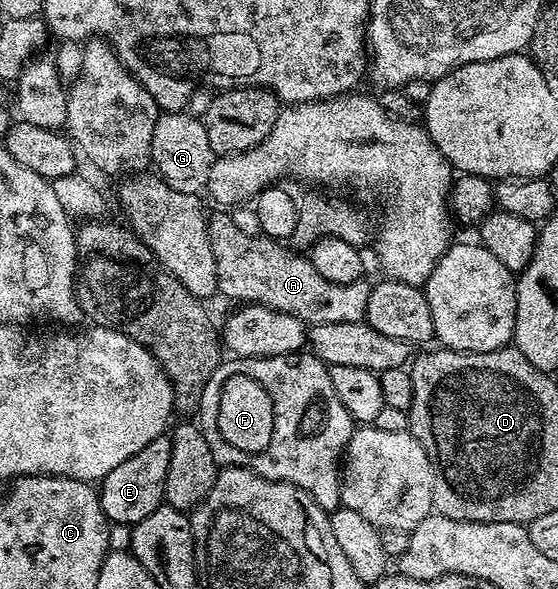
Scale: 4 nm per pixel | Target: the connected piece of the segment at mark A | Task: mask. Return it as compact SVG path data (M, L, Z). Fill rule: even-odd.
M225 212L209 218L209 240L215 256L217 289L234 298L237 304L270 306L287 312L309 326L319 324L355 324L365 321L370 283L362 280L351 284L331 284L315 272L304 253L294 252L276 238L261 234L246 236L235 228L232 217Z

